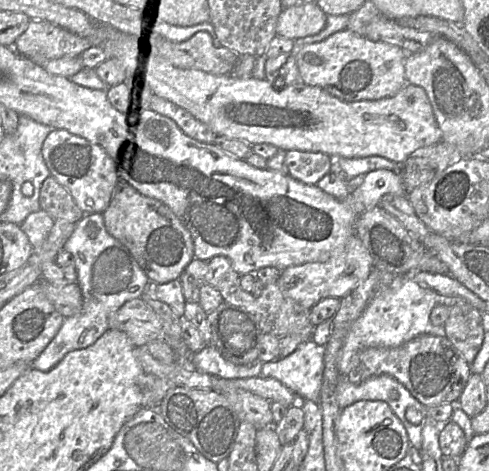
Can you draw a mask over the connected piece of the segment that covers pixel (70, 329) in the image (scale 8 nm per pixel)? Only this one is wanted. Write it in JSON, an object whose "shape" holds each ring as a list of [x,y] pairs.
{"shape":[[[102,213],[83,215],[63,245],[63,250],[73,256],[83,305],[78,314],[64,318],[55,337],[31,363],[31,367],[39,371],[49,371],[67,353],[92,345],[109,329],[109,315],[126,302],[140,298],[150,283],[129,250],[107,232]]]}

